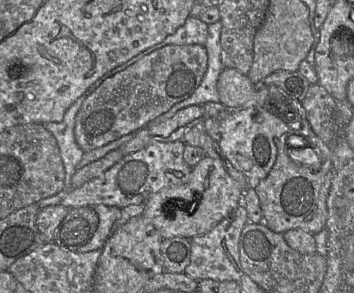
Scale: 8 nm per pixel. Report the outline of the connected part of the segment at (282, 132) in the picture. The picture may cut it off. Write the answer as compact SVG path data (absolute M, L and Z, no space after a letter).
M260 114L255 115L255 121L261 123L268 128L273 135L275 144L277 146L277 158L276 161L269 171L268 175L254 183L254 189L259 197L260 207L263 213L264 222L266 226L275 233L285 233L292 229L302 229L311 234L320 232L326 226L327 220L327 197L331 187L331 180L334 174L332 167L332 160L324 161L321 168L318 171L311 171L310 169L302 166L299 163L293 161L288 155L288 146L293 146L293 142L290 141L290 136L300 136L299 132L296 132L294 128L291 128L287 123L290 123L287 118L291 118L286 114L279 114L285 119L281 119L278 116L272 116L272 120L263 120Z

